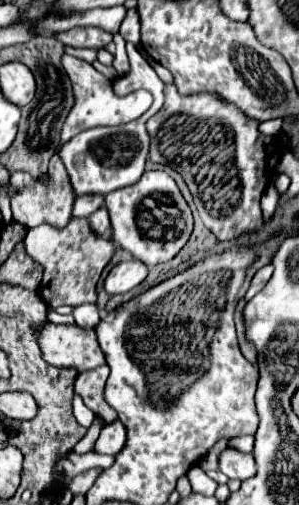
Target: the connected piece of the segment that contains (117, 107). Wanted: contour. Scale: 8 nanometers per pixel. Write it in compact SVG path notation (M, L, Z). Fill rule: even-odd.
M66 53L63 54L61 62L64 70L66 70L66 74L72 80L76 102L74 102L74 108L68 114L66 122L64 122L64 128L61 130L60 146L66 144L76 134L80 134L84 130L90 130L90 128L128 124L128 122L140 118L152 106L152 94L148 90L138 90L138 92L132 92L130 96L122 98L122 96L116 96L112 92L110 80L104 74L100 74L92 64L88 64L88 62Z

